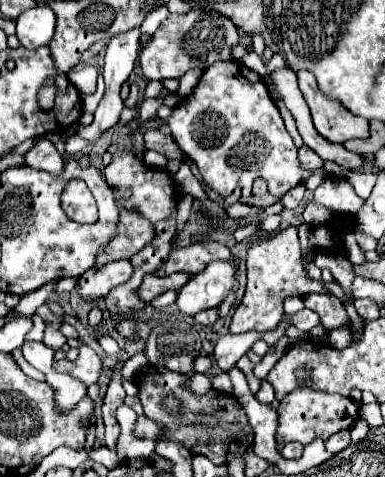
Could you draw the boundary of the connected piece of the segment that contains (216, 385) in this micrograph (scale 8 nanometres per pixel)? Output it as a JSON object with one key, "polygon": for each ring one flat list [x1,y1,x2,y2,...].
{"polygon":[[227,372,211,376,213,388,219,392,233,394,232,383]]}

